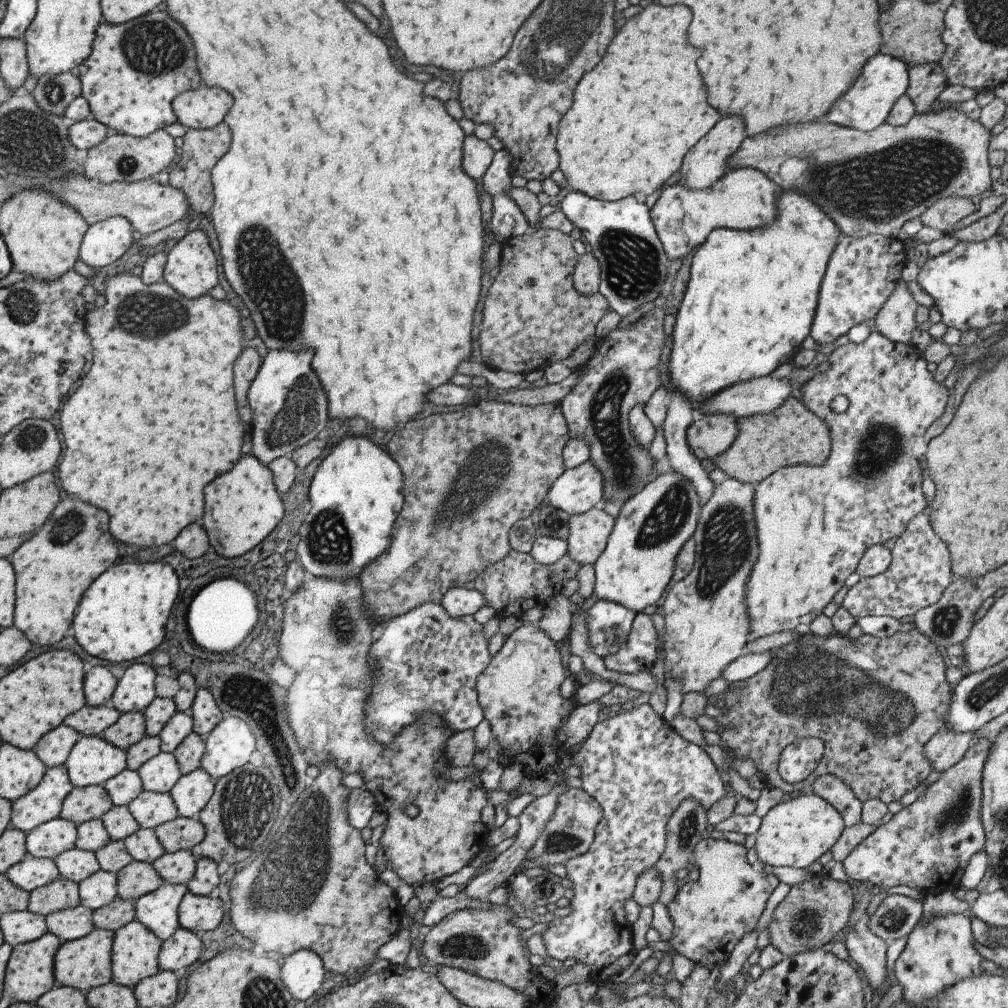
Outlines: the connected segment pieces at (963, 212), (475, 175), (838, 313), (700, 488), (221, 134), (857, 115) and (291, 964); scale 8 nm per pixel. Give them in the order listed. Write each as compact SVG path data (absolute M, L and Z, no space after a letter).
M950 196L935 201L935 204L920 214L918 219L922 226L929 226L941 232L974 211L975 206L971 199Z
M465 135L463 141L463 172L477 184L482 180L483 173L491 164L494 150L485 141L475 135Z
M841 234L818 286L810 337L816 343L827 344L845 334L851 326L873 319L896 284L901 282L900 270L905 261L903 242L898 238L879 235L855 238Z
M677 389L669 393L669 398L662 422L667 460L671 470L691 481L701 508L709 498L714 484L686 443L687 425L695 417L692 402Z
M225 122L217 123L208 129L187 129L182 136L181 155L169 168L168 184L179 189L186 198L187 208L196 213L205 214L213 204L214 194L210 181L210 170L229 148L229 128Z
M875 53L863 63L860 73L847 89L845 94L831 104L825 114L825 120L833 124L854 128L860 131L870 131L877 128L888 115L891 105L906 92L908 85L907 66L903 61L883 53Z
M310 948L294 950L280 962L280 977L295 1000L307 1000L315 994L315 990L321 986L321 982L327 976L322 960L319 955Z

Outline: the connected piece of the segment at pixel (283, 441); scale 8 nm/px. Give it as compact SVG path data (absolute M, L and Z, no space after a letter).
M285 348L269 350L261 359L259 370L249 385L247 400L252 410L250 452L262 465L313 440L330 419L326 392L309 366L311 356L311 348L301 348L299 352Z

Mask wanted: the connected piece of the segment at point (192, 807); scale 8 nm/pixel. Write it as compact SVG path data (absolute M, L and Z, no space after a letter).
M201 768L181 775L168 792L179 817L196 817L207 804L214 789L214 780Z

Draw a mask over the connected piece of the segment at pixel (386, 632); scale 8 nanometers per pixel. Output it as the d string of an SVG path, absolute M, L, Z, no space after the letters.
M426 602L388 620L378 630L370 646L368 665L372 670L372 689L366 700L364 727L378 742L386 745L403 727L423 713L437 713L453 733L475 728L483 719L475 690L476 676L487 668L492 655L482 625L472 615L449 616L439 603Z

